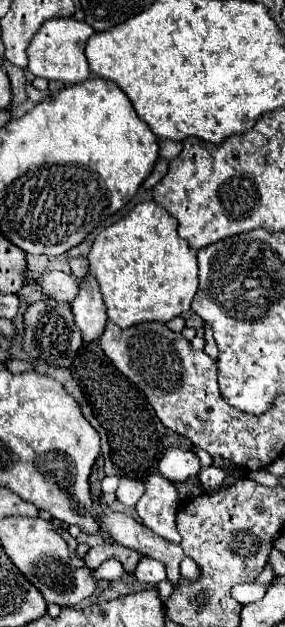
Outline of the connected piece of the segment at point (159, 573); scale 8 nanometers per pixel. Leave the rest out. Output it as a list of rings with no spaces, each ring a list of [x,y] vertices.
[[[143,557],[139,563],[137,563],[137,569],[135,569],[135,579],[139,583],[159,583],[165,579],[165,565],[157,559],[151,559],[151,557]]]

